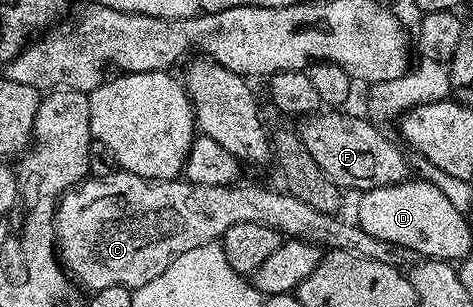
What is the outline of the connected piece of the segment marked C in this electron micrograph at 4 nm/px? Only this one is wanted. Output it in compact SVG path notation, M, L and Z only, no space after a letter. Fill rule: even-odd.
M122 171L108 177L91 177L68 189L57 202L58 256L66 272L84 290L120 285L134 291L145 287L149 279L157 279L185 251L218 242L233 223L261 223L284 238L310 241L327 251L349 251L361 255L361 259L377 259L377 263L396 267L416 264L416 253L397 243L385 243L385 239L373 239L354 220L342 221L342 216L317 211L286 191L278 193L275 189L243 184L205 187L186 179L158 181Z

